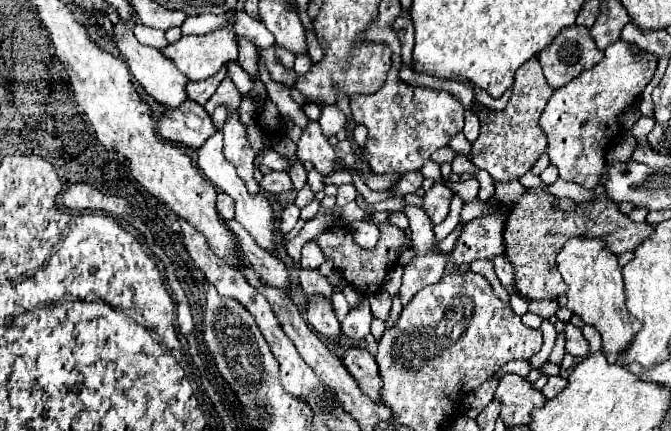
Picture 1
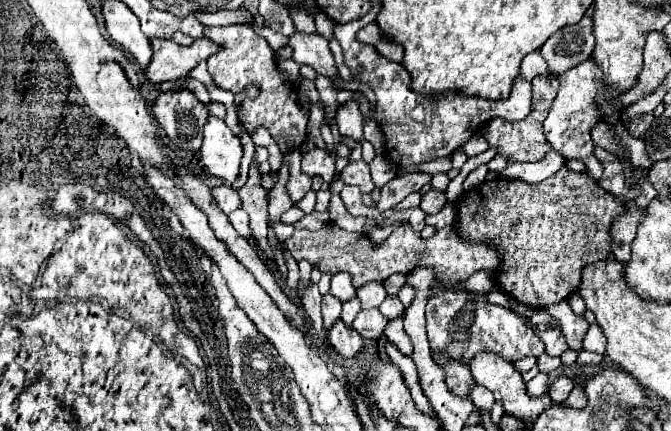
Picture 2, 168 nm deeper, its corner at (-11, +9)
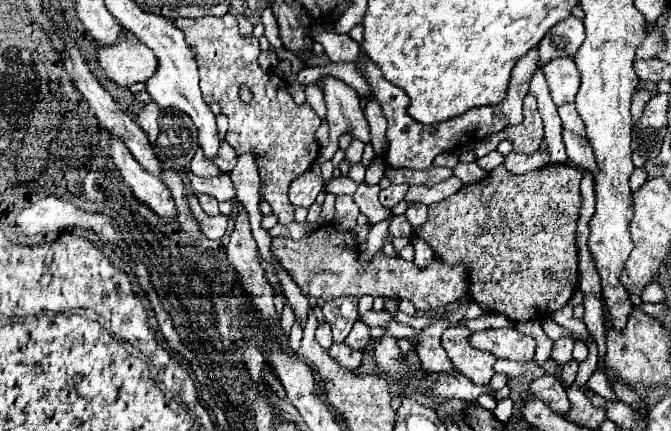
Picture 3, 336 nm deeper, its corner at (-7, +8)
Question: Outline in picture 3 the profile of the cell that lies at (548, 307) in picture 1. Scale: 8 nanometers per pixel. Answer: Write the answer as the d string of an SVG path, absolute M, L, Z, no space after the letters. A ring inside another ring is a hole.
M559 338L557 342L553 342L553 350L551 350L551 360L555 360L559 366L567 364L571 360L571 350L575 346L575 340L571 338Z

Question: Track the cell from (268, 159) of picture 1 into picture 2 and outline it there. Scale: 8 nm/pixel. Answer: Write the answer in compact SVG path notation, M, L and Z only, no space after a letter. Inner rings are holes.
M313 149L309 153L303 153L301 155L301 169L307 175L323 177L323 181L327 181L327 183L331 183L335 177L335 163L329 157L329 153L323 149Z

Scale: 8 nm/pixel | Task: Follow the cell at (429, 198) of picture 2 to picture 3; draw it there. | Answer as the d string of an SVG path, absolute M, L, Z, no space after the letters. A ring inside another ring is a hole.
M409 204L405 216L407 216L407 222L413 228L417 228L417 226L421 226L427 220L427 206L425 204Z

